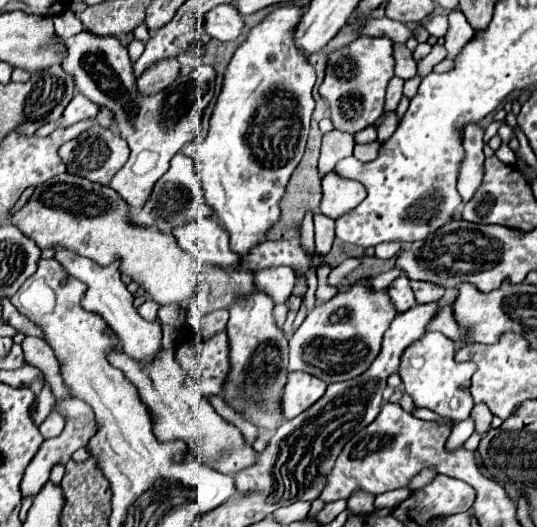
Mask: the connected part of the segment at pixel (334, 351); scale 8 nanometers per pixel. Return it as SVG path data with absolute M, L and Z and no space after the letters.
M360 283L330 301L316 305L290 337L288 371L306 371L326 383L348 381L362 375L380 353L384 331L396 317L386 291L370 291Z

